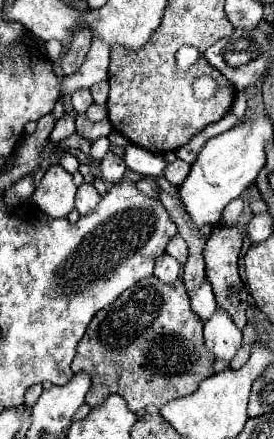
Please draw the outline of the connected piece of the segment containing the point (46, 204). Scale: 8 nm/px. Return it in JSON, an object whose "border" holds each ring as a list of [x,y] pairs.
{"border":[[[53,165],[47,169],[45,177],[37,185],[35,193],[31,195],[31,201],[47,217],[59,219],[59,217],[67,217],[73,211],[75,191],[77,187],[73,185],[73,177],[59,165]]]}

